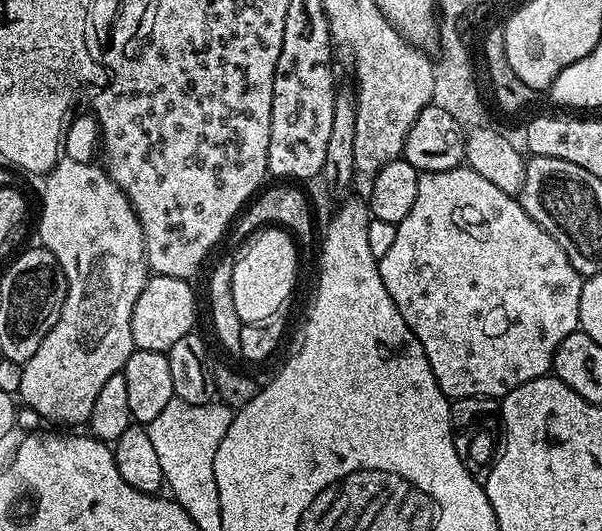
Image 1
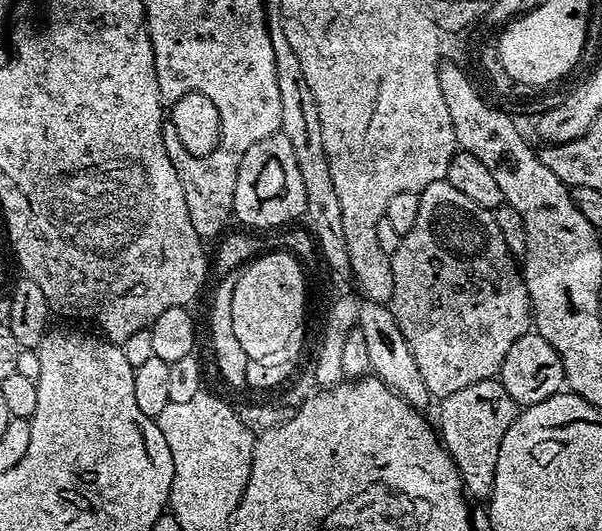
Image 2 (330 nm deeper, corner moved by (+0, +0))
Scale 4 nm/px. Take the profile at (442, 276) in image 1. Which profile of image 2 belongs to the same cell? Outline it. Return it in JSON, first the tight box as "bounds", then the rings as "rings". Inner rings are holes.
{"bounds":[390,179,534,398],"rings":[[[447,179],[434,182],[420,193],[418,218],[407,234],[401,236],[398,250],[390,259],[394,274],[390,307],[398,322],[398,330],[402,330],[402,338],[406,338],[406,346],[410,346],[410,354],[414,354],[414,362],[418,362],[418,371],[422,374],[422,382],[426,382],[429,397],[443,398],[455,394],[457,390],[463,390],[466,386],[474,386],[474,382],[499,377],[502,362],[506,362],[506,350],[510,350],[510,346],[514,346],[514,342],[518,342],[518,338],[522,338],[522,334],[526,334],[533,327],[534,317],[532,299],[526,288],[521,265],[517,257],[508,252],[506,241],[493,216],[493,209],[478,206],[478,202],[466,198],[466,194],[459,190],[454,190],[454,186],[450,186]]]}

